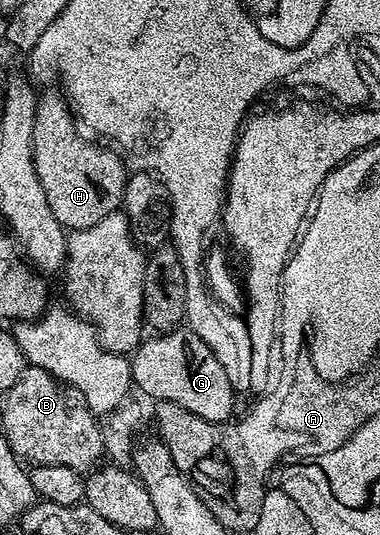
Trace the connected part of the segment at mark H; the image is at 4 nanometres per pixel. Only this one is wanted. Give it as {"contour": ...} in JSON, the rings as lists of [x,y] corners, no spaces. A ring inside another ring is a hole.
{"contour":[[[48,93],[45,97],[43,94],[36,102],[32,154],[38,181],[42,183],[42,191],[46,191],[46,203],[50,203],[54,219],[58,219],[65,230],[75,231],[94,227],[94,223],[121,208],[130,173],[115,148],[107,144],[91,145],[80,137],[81,130],[69,102],[57,93]]]}

